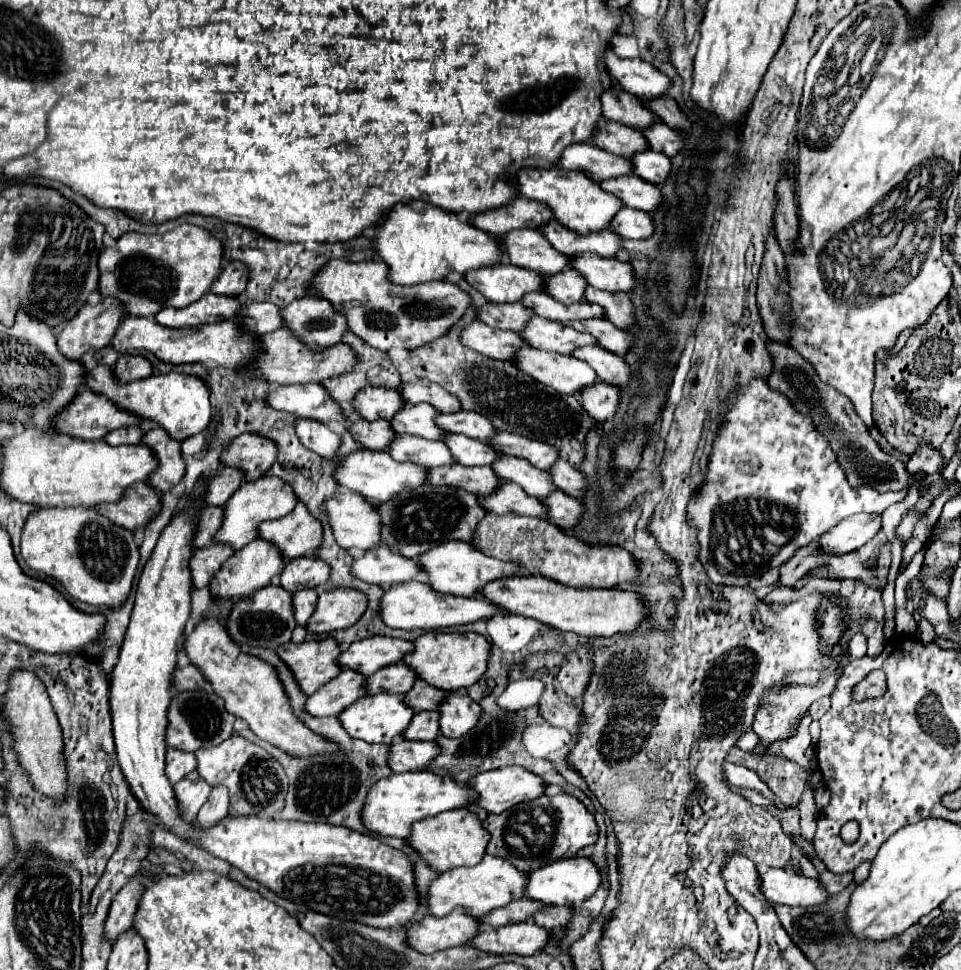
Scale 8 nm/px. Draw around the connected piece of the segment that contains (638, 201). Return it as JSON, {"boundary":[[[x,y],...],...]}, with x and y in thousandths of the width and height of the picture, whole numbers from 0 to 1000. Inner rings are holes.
{"boundary":[[[646,180],[642,185],[630,185],[630,187],[623,187],[623,193],[644,203],[648,211],[665,215],[665,218],[680,220],[690,209],[686,195],[677,189],[671,189],[669,185],[663,185],[661,180]]]}

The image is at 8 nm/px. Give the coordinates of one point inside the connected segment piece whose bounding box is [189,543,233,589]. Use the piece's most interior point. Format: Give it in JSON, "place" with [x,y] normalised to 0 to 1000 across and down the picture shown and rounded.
{"place":[214,579]}

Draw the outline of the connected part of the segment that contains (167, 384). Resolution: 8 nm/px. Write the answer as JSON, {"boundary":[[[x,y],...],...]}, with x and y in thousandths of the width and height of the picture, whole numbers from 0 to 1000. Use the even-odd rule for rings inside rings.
{"boundary":[[[101,376],[99,380],[91,382],[88,397],[99,405],[111,407],[124,422],[130,422],[151,434],[163,436],[184,455],[211,446],[222,430],[215,397],[201,387],[172,385],[147,391],[143,395],[122,395],[122,391],[118,391],[118,382],[111,376]]]}

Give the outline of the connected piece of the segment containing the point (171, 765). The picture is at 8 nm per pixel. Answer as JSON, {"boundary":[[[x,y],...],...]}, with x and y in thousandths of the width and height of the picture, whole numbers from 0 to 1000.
{"boundary":[[[174,770],[172,787],[174,787],[174,789],[172,789],[172,797],[174,797],[176,805],[178,805],[178,807],[184,807],[184,805],[188,805],[197,795],[203,793],[205,782],[203,782],[201,776]]]}

